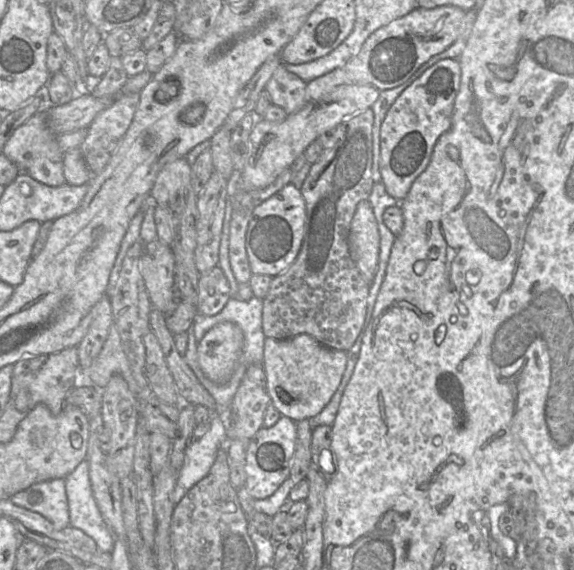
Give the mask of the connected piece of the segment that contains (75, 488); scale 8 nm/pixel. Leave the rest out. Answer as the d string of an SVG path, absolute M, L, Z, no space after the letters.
M87 460L64 478L69 511L69 526L91 537L98 547L111 553L115 535L105 522L94 498Z

